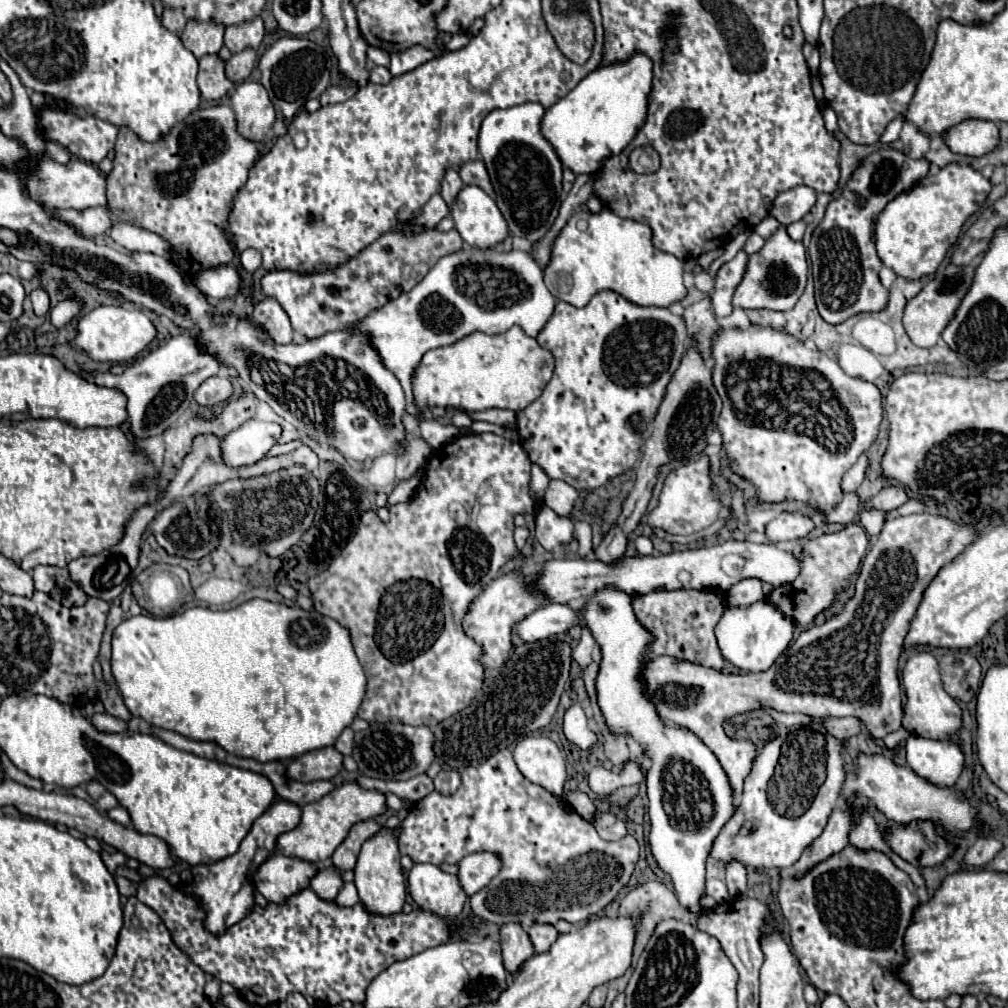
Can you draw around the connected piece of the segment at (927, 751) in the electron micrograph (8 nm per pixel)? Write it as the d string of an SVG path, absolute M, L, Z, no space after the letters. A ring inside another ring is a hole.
M910 736L906 740L906 762L924 780L934 786L950 788L964 768L964 754L952 740L928 740Z

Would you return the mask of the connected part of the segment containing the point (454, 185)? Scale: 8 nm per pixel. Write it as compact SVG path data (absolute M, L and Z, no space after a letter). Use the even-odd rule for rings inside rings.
M456 170L446 172L446 176L444 176L444 180L442 180L442 192L440 192L440 194L442 194L442 198L446 200L448 206L452 206L454 198L456 198L458 192L462 190L462 186L464 186L464 182L462 182L462 178L458 176Z

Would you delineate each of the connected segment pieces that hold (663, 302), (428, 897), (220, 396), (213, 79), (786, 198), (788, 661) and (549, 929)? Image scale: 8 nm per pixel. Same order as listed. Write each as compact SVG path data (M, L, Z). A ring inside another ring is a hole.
M602 208L598 214L578 212L568 220L566 228L562 230L562 236L558 236L558 240L554 242L554 256L544 270L544 282L556 300L564 300L576 308L586 306L590 298L602 290L614 290L616 294L624 296L626 300L638 306L670 306L674 302L680 302L686 296L684 262L668 252L654 248L652 228L648 224L620 218L608 208ZM580 218L586 218L588 222L586 230L576 228L576 222Z
M414 864L408 872L408 890L412 900L442 918L454 918L462 912L466 892L458 876L442 872L434 864Z
M212 376L198 386L198 390L194 394L194 400L202 406L214 406L214 404L220 404L220 402L228 400L230 396L232 396L230 380L224 378L224 376Z
M216 54L202 56L198 60L198 78L196 80L198 80L200 96L208 102L224 98L234 88L234 84L230 84L230 80L226 80L224 62Z
M794 186L782 194L772 204L772 216L782 224L792 224L802 220L816 202L816 192L810 186Z
M912 514L888 520L882 532L878 534L878 540L872 544L870 552L860 564L860 574L854 584L854 596L844 604L838 614L830 616L824 624L802 630L798 638L786 648L786 652L780 654L780 658L768 670L724 674L702 664L676 660L672 656L654 656L646 662L642 670L650 700L654 700L654 706L658 708L658 714L664 720L692 730L716 754L732 786L734 802L738 802L742 796L742 780L746 778L746 772L750 772L750 764L754 762L754 756L758 752L752 742L728 738L724 734L724 722L736 714L768 706L778 712L802 712L812 718L856 716L864 720L868 732L874 738L884 738L886 734L902 726L898 658L902 650L902 636L906 636L906 624L910 624L910 616L914 616L914 608L918 608L918 596L922 596L922 588L926 588L926 584L938 574L938 568L954 560L954 556L958 556L958 552L962 552L970 542L974 542L978 532L984 530L988 524L988 516L984 516L976 524L956 524L944 516L932 514Z
M532 924L528 928L528 936L530 936L536 952L546 952L556 942L558 932L552 924Z

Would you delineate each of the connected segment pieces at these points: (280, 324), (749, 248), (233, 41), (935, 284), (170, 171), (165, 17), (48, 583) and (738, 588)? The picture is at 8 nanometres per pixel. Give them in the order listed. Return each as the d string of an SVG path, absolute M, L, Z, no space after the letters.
M264 298L262 302L258 302L252 312L252 322L258 328L264 328L268 338L274 340L276 344L290 344L292 342L290 320L288 320L286 312L282 312L282 308L278 308L276 300Z
M752 232L750 234L750 238L746 240L746 246L744 246L744 250L748 252L748 254L754 254L754 252L758 252L762 246L764 246L764 238L760 236L760 234L756 234L756 232Z
M260 18L240 24L240 26L228 26L224 32L224 46L232 52L238 54L244 48L258 50L260 42L264 38L264 22Z
M948 264L936 278L932 278L912 300L908 300L906 308L904 308L904 318L902 324L906 328L908 338L920 346L920 348L930 348L938 342L942 328L946 328L946 324L952 320L958 304L962 302L962 296L966 294L966 288L970 288L970 280L974 276L974 268L966 266L966 268L958 268L954 264Z
M226 104L198 108L186 116L186 120L174 124L170 132L156 140L144 142L130 128L118 130L114 146L112 172L106 176L106 208L122 222L136 224L162 236L172 248L172 262L188 276L202 270L228 266L234 262L234 250L226 240L226 216L236 192L246 182L250 166L260 154L260 144L246 140L236 128L234 110Z
M164 10L164 14L162 14L162 26L164 26L166 30L178 34L178 36L182 34L186 22L188 22L188 20L184 18L182 10Z
M36 566L32 570L32 580L36 590L50 594L54 600L66 606L82 604L82 600L88 598L86 592L82 592L82 588L78 588L78 584L66 576L66 570L58 566Z
M746 578L726 590L726 602L730 606L750 606L764 598L762 582L758 578Z

